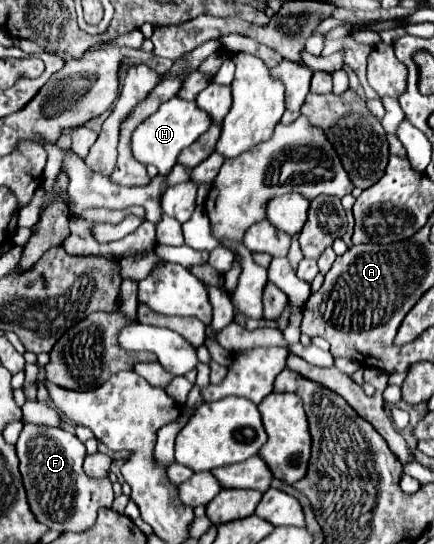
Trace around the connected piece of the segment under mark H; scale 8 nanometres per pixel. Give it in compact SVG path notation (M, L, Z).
M175 96L169 102L163 102L155 114L145 118L135 128L133 140L131 140L133 142L131 144L133 146L133 156L141 164L155 164L159 168L159 174L165 176L175 166L177 154L183 148L191 146L203 132L207 132L211 124L213 124L213 120L209 118L209 114L205 110L201 110L197 106L197 102L189 102L189 100L183 100L183 98Z

